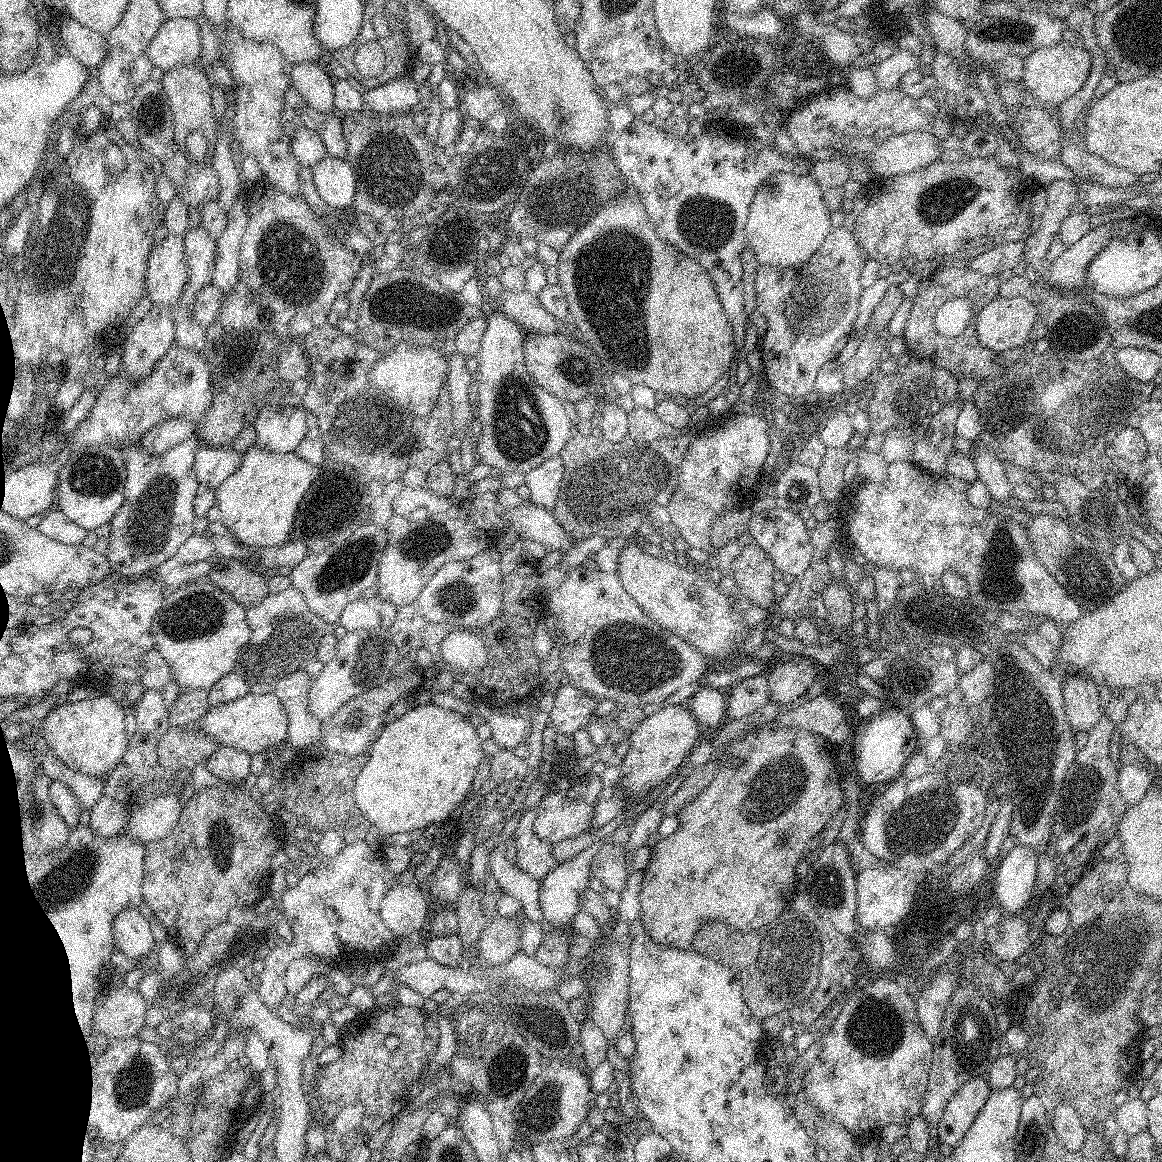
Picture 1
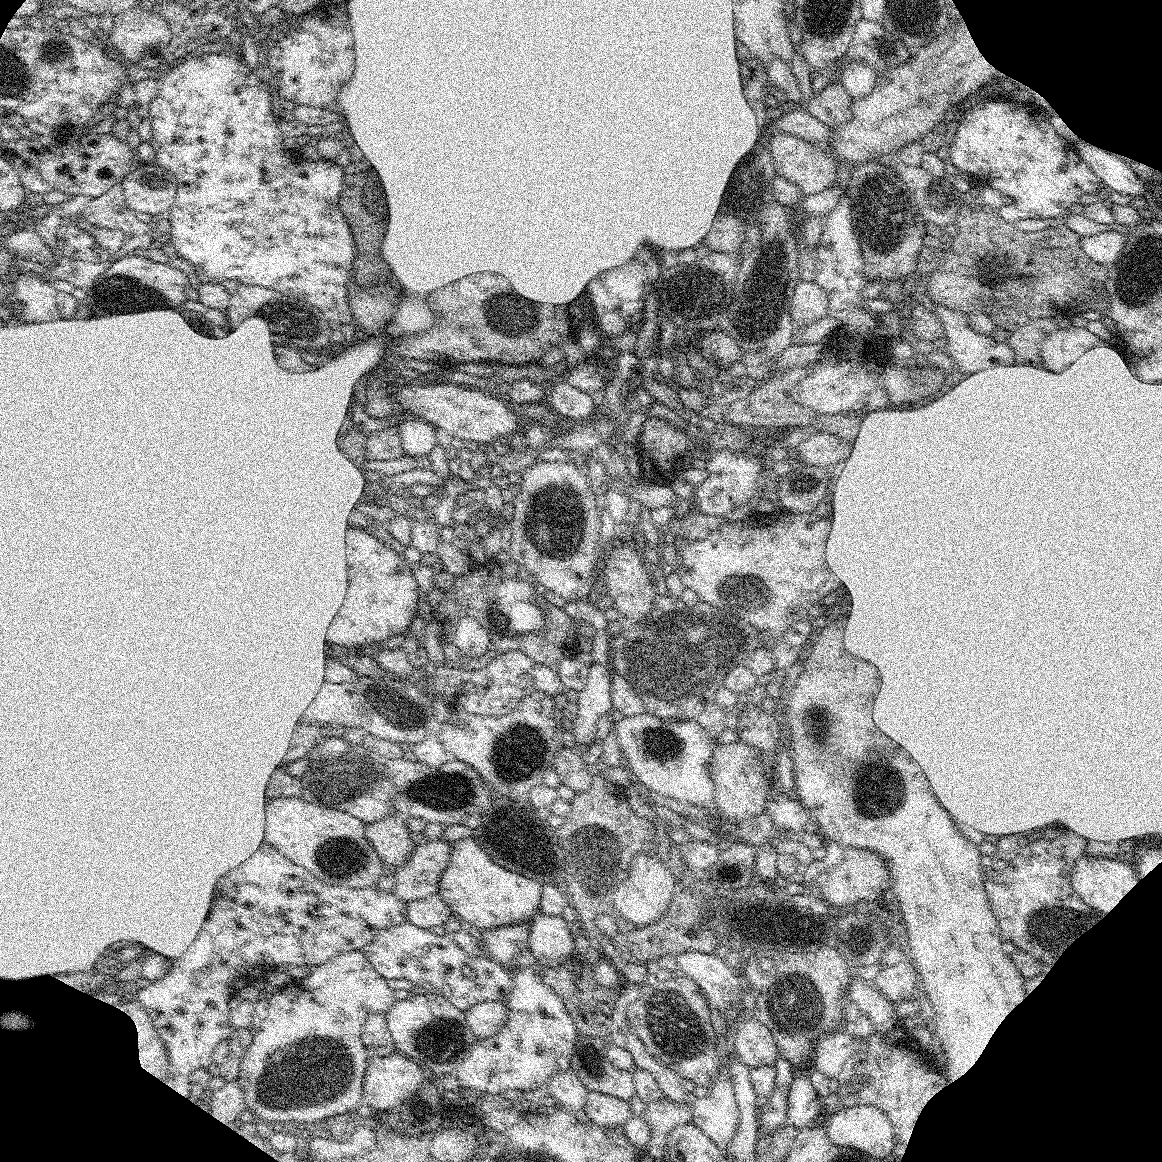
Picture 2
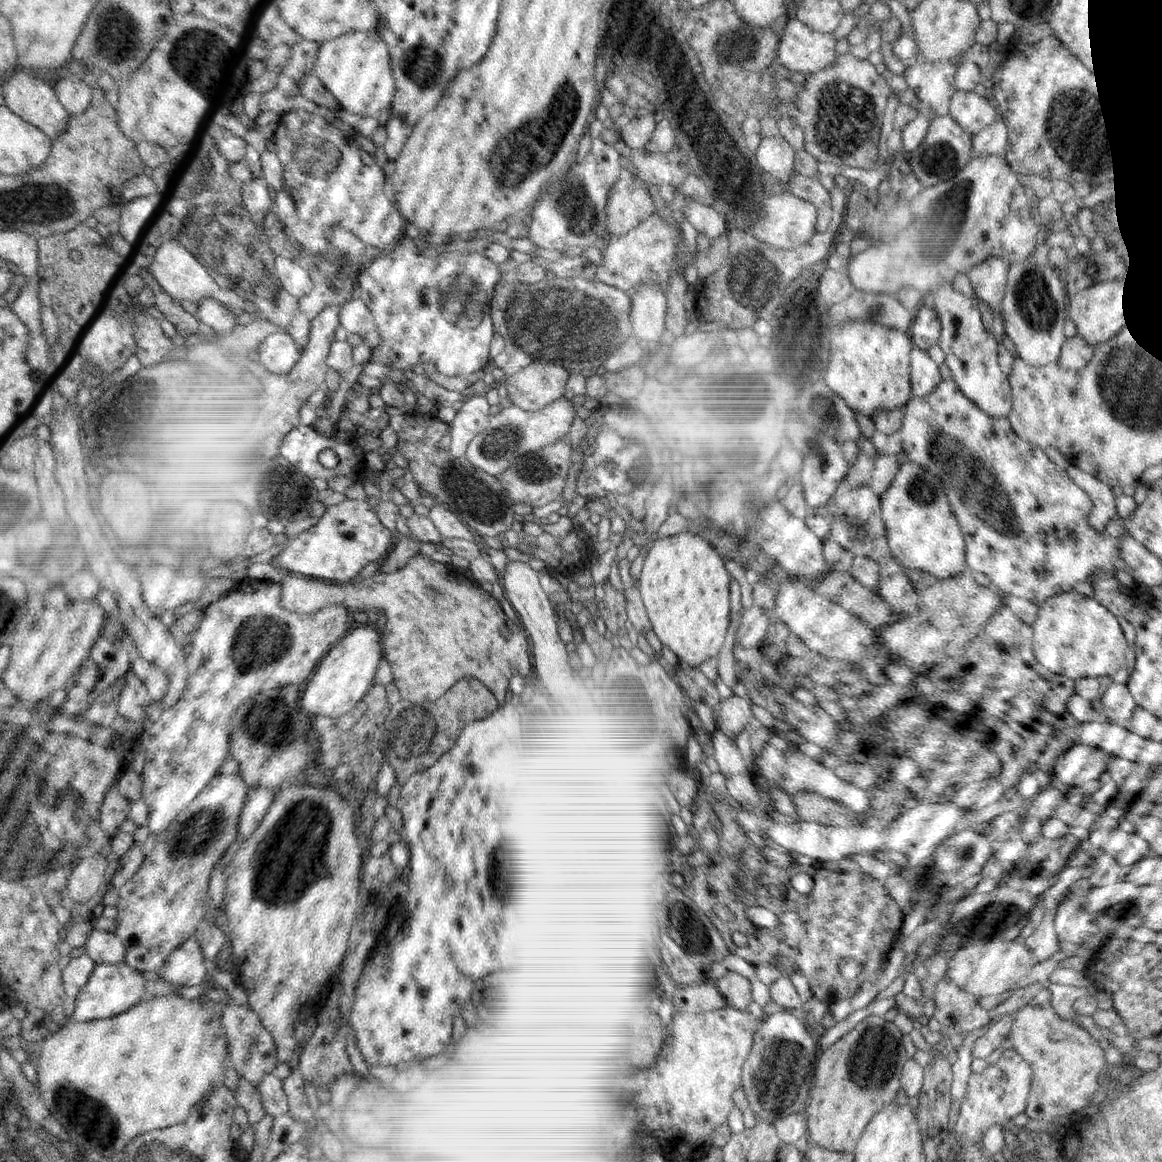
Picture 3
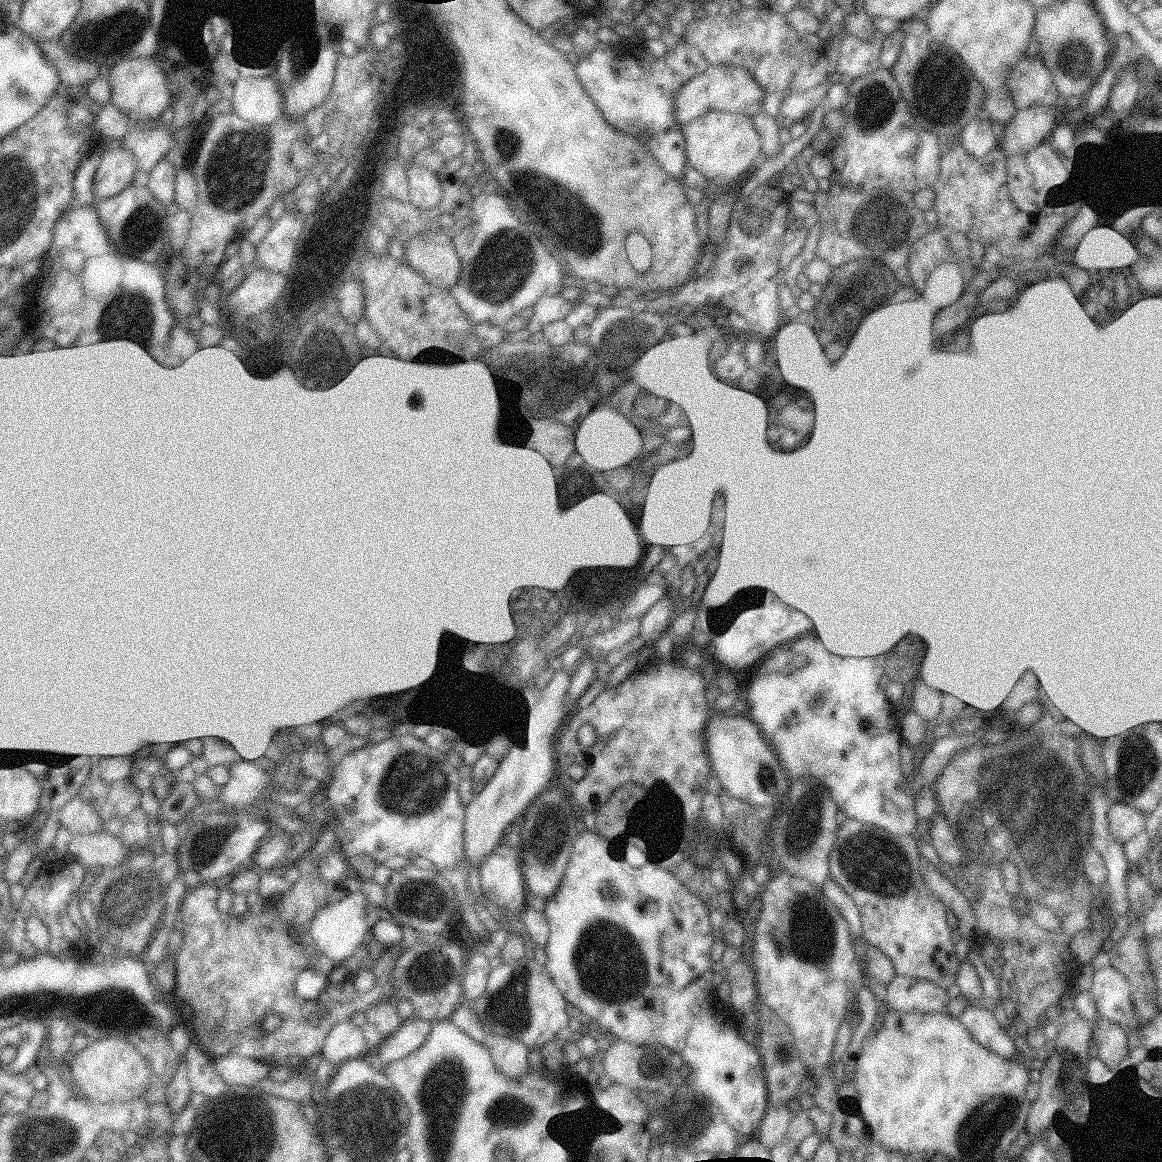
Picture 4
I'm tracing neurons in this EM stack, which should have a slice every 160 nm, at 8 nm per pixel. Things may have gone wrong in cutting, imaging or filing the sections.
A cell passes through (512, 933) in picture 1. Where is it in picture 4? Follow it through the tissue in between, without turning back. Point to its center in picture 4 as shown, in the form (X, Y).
(528, 768)

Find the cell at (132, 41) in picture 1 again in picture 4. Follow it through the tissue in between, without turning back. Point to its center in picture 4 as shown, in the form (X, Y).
(47, 17)

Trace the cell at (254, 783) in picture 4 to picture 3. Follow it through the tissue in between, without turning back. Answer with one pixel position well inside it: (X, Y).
(788, 769)

